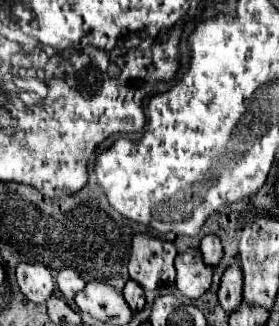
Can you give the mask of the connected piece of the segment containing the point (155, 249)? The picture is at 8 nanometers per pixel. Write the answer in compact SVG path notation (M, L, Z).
M137 233L131 239L129 275L145 291L155 291L161 283L175 281L175 255L177 251L171 241L163 241L147 233Z

